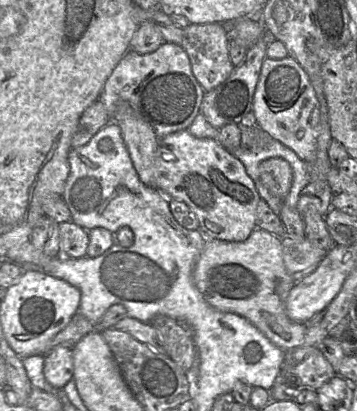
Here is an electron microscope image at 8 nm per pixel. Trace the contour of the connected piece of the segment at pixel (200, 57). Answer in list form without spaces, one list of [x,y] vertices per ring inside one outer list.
[[[222,23],[188,24],[183,28],[181,46],[205,92],[224,82],[234,69],[229,57],[230,39],[229,27]]]

